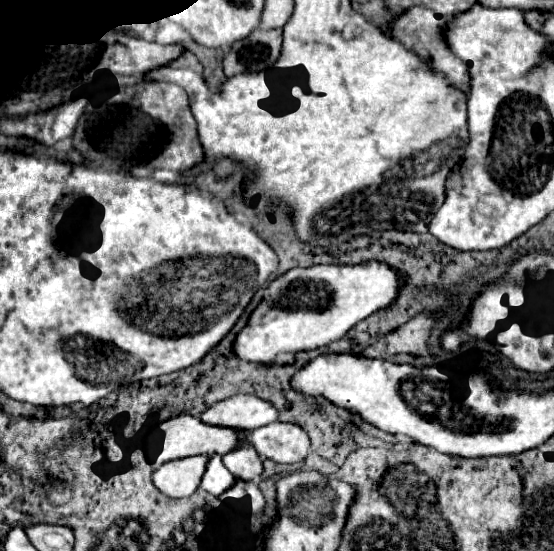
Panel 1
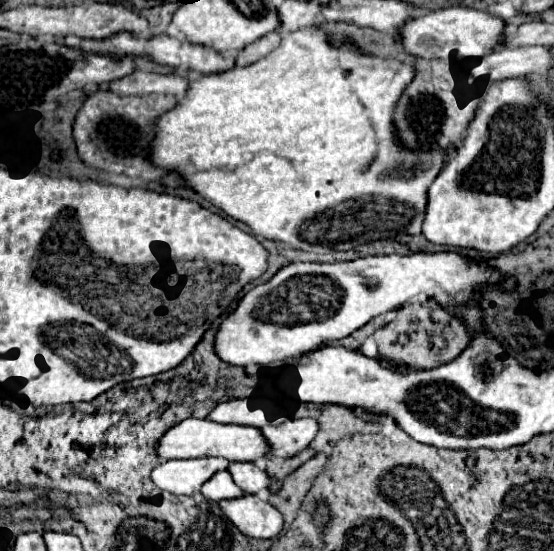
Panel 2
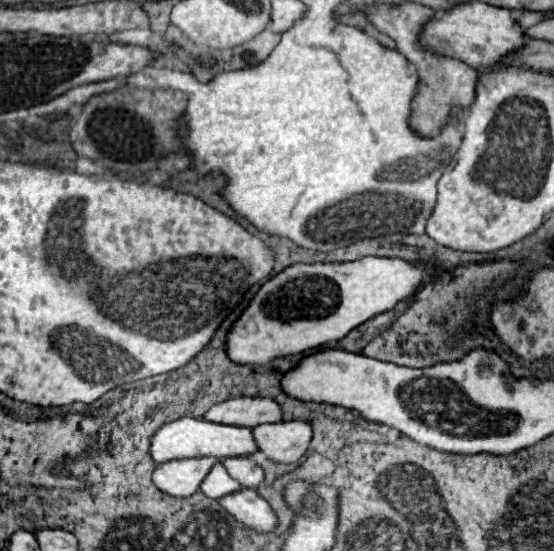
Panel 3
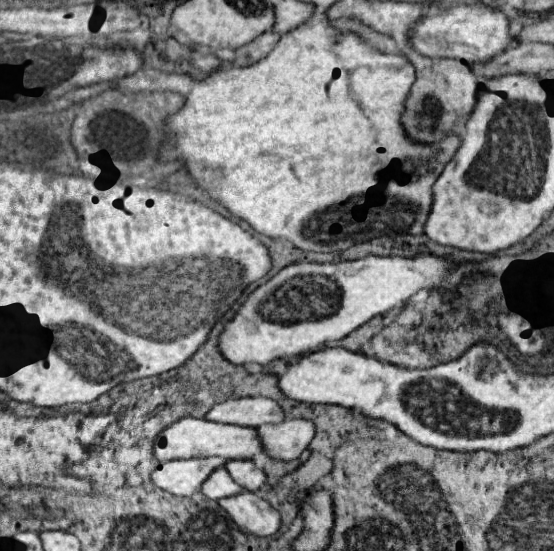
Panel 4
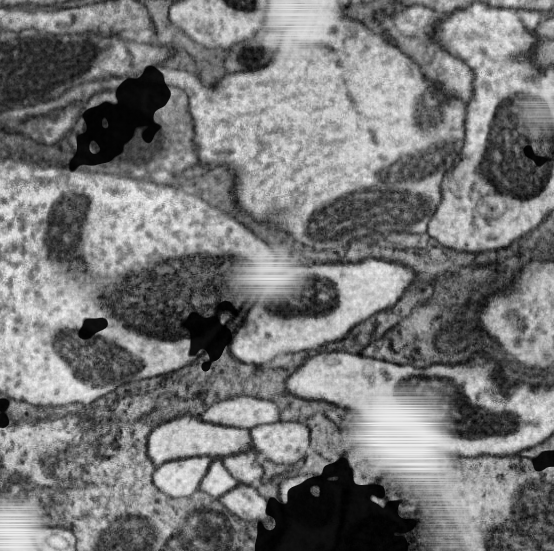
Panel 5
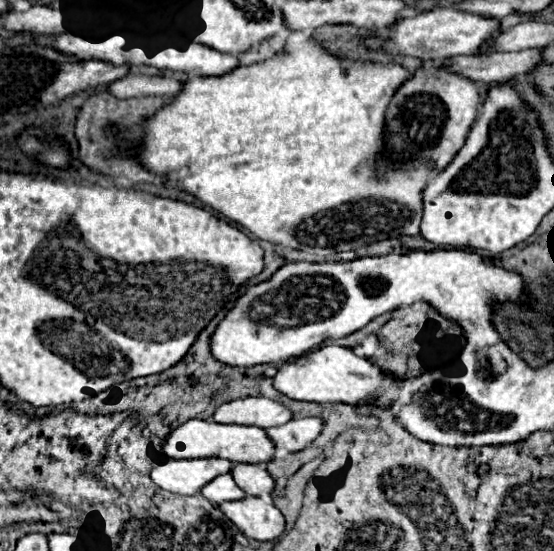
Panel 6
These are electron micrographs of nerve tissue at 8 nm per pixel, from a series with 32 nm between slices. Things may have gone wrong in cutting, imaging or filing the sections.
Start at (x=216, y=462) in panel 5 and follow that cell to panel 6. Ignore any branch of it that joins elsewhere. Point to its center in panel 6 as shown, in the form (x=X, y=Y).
(x=222, y=489)

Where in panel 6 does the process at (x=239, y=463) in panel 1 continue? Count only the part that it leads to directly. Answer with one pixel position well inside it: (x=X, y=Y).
(x=256, y=482)

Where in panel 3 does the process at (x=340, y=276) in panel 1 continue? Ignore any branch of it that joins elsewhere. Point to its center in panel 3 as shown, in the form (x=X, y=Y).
(x=300, y=310)

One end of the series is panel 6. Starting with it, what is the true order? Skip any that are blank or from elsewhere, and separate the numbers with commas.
6, 2, 4, 3, 5, 1

